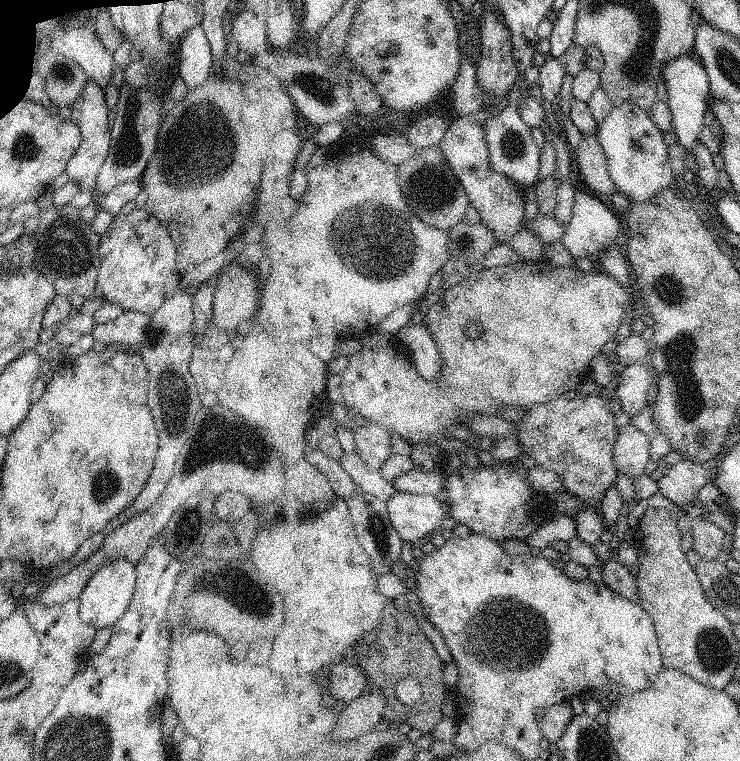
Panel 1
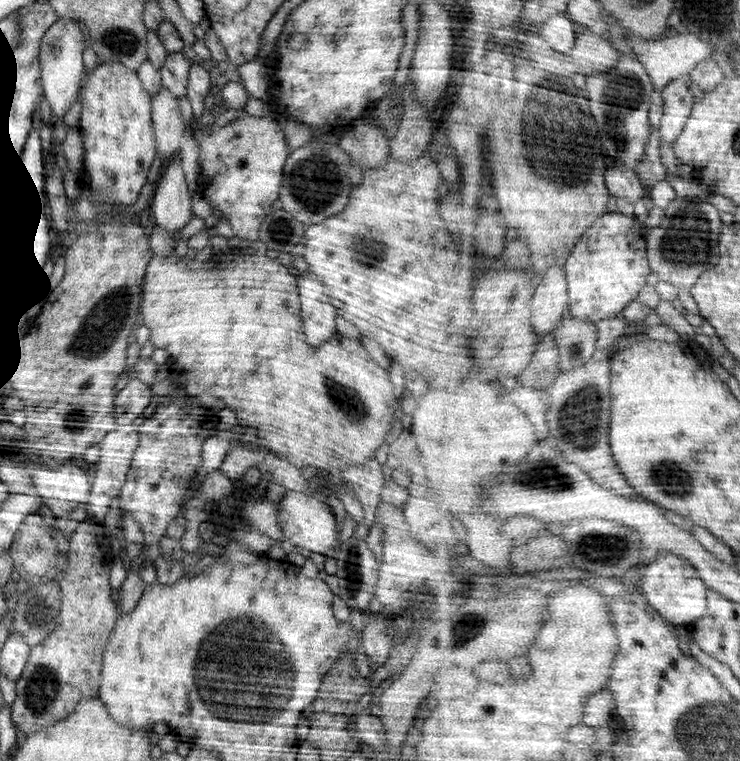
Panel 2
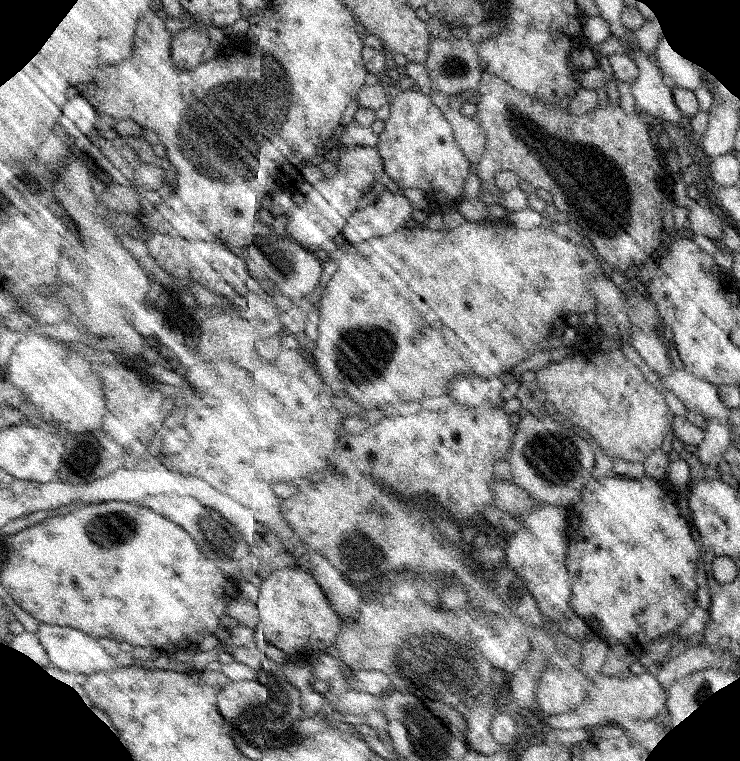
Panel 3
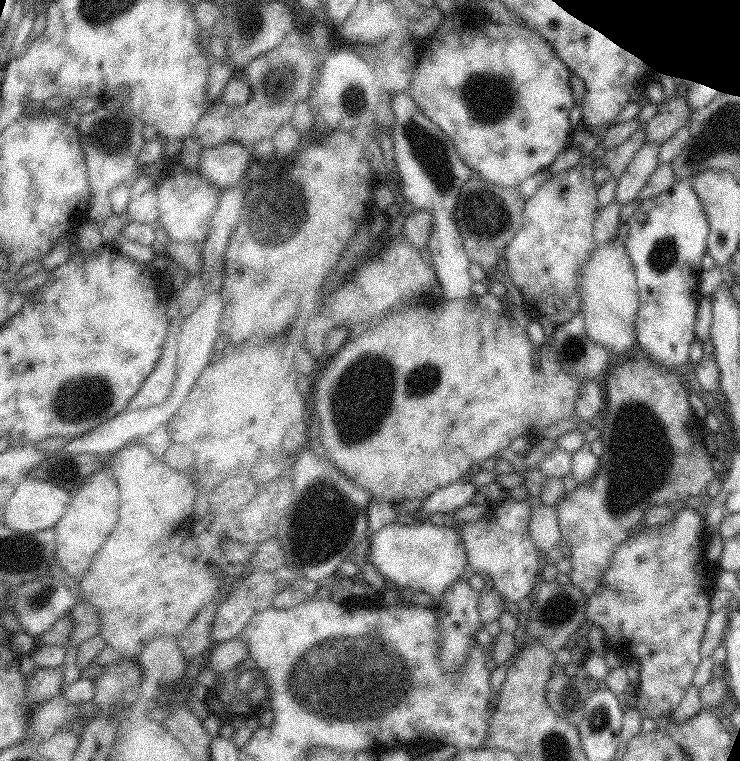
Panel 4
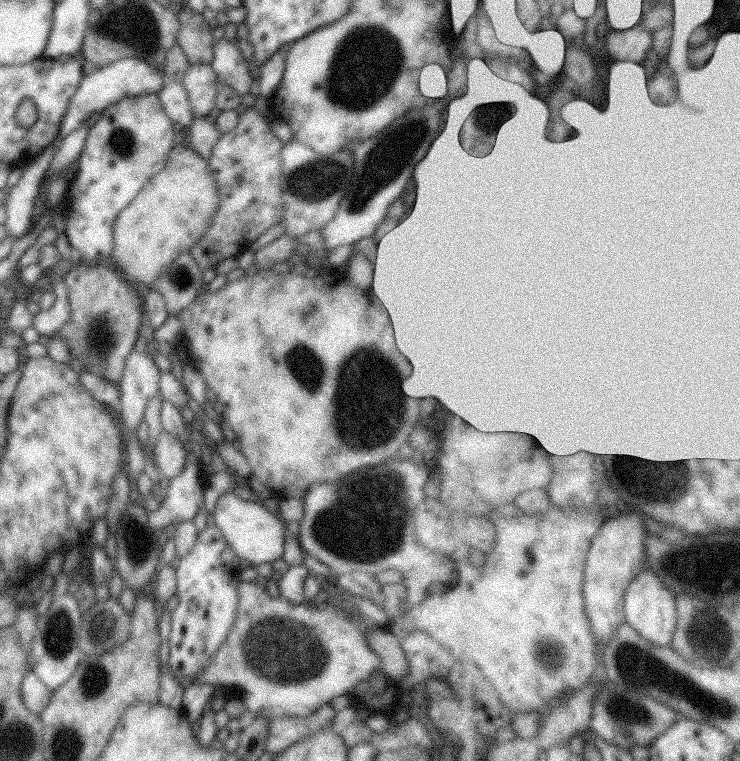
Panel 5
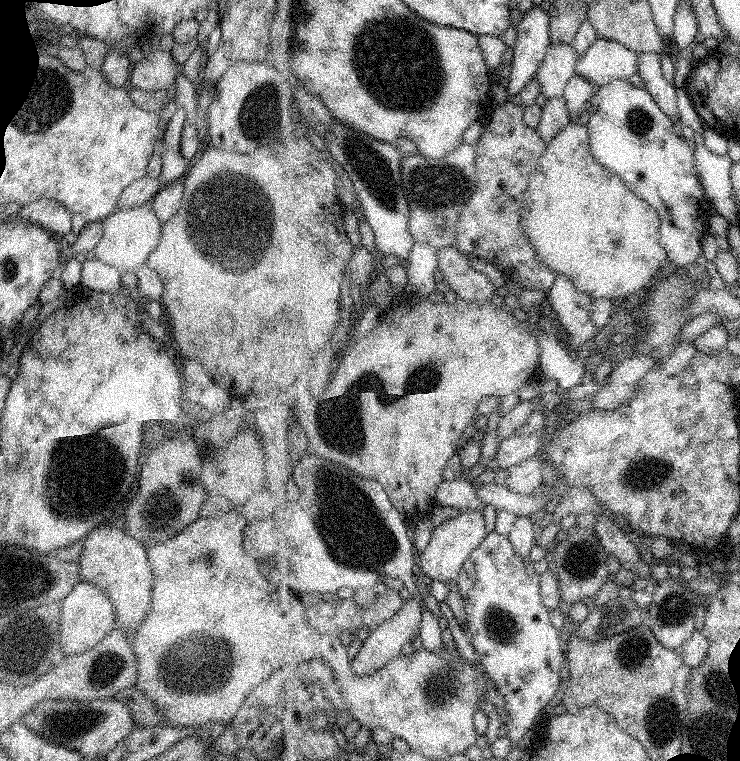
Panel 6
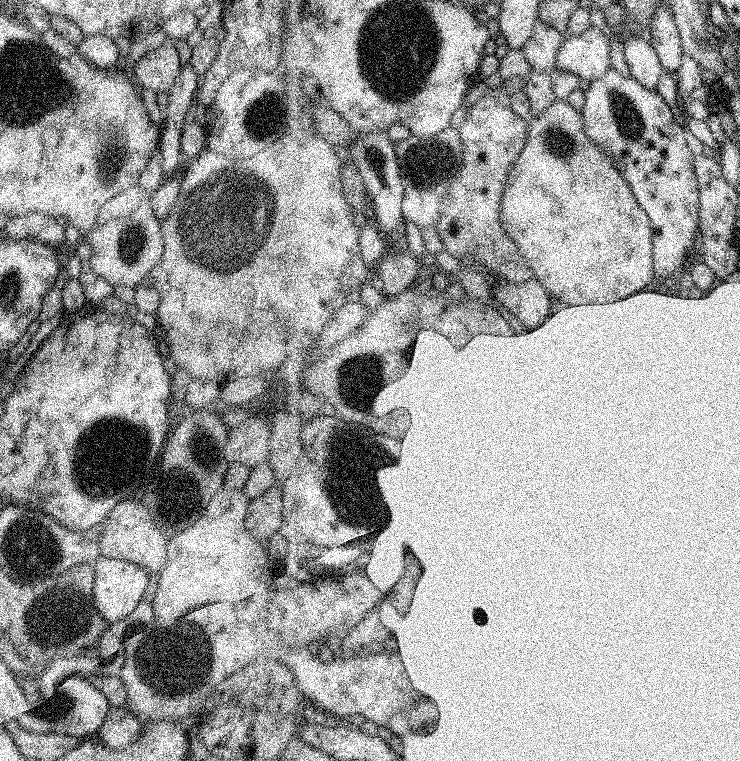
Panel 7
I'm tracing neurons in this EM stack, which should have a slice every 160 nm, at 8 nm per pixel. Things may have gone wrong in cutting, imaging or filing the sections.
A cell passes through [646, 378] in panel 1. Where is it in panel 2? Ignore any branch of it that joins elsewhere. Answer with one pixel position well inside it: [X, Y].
[133, 398]

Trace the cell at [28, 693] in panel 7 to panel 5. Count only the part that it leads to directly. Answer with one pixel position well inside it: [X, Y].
[691, 758]

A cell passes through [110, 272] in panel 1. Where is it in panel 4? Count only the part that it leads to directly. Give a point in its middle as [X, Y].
[186, 205]

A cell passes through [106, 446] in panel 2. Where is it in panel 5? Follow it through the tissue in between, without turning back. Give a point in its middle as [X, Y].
[168, 455]

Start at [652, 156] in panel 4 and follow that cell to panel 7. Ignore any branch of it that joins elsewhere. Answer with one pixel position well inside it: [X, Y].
[540, 50]

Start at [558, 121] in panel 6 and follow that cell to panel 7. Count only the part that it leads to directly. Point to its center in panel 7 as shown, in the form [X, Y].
[536, 84]

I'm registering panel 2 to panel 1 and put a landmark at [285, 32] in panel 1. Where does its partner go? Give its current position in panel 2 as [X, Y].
[452, 3]

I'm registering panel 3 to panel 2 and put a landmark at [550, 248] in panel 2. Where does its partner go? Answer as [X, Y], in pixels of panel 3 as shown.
[358, 593]

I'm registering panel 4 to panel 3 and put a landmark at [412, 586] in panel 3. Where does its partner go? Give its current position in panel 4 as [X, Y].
[306, 166]

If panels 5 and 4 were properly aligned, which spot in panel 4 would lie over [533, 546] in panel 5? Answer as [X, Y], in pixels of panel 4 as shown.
[164, 494]

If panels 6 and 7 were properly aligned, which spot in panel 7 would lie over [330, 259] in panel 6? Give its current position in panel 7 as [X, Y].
[328, 250]

